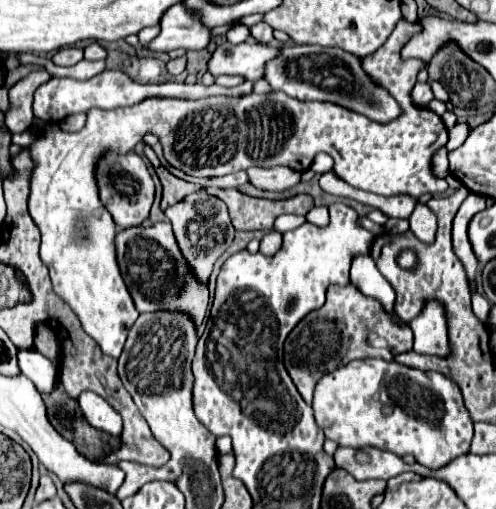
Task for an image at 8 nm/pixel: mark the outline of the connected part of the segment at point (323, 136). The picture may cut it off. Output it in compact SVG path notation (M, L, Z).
M402 19L388 41L376 53L362 59L364 71L394 93L404 109L402 117L386 125L334 103L296 101L280 91L194 101L146 99L134 107L112 111L90 109L88 121L78 133L66 133L54 123L34 119L34 125L40 125L42 131L30 145L34 171L28 209L42 233L40 257L50 269L54 291L72 307L84 331L106 355L120 357L128 329L140 313L116 263L114 221L98 199L94 169L100 155L106 151L126 153L146 133L154 133L164 147L166 161L194 177L218 177L248 167L268 169L276 165L304 173L318 153L328 153L334 159L334 173L356 189L386 197L406 193L416 199L422 193L444 193L448 183L432 173L432 157L448 143L448 129L436 113L416 107L410 99L416 75L424 63L420 59L402 61L400 57L404 41L416 31L420 31L418 23Z

